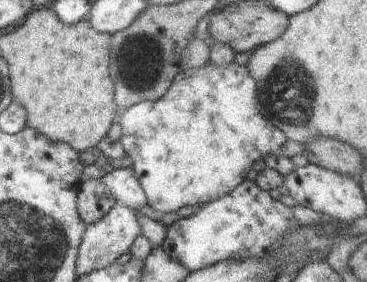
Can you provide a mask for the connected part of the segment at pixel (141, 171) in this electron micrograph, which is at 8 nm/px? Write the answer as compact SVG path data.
M208 61L199 68L180 69L162 97L120 111L116 122L122 128L119 141L126 155L132 158L132 169L145 191L147 205L162 215L182 207L203 206L230 193L247 179L255 161L270 153L278 157L288 140L280 129L262 117L256 80L248 73L247 66L236 62L218 67Z

